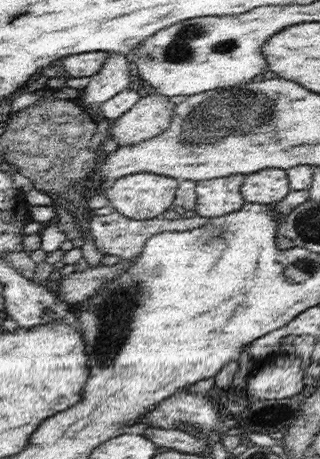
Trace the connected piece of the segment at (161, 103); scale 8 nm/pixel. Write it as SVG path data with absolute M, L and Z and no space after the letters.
M159 93L140 97L121 117L111 122L108 137L118 146L133 146L163 133L171 123L175 104Z

